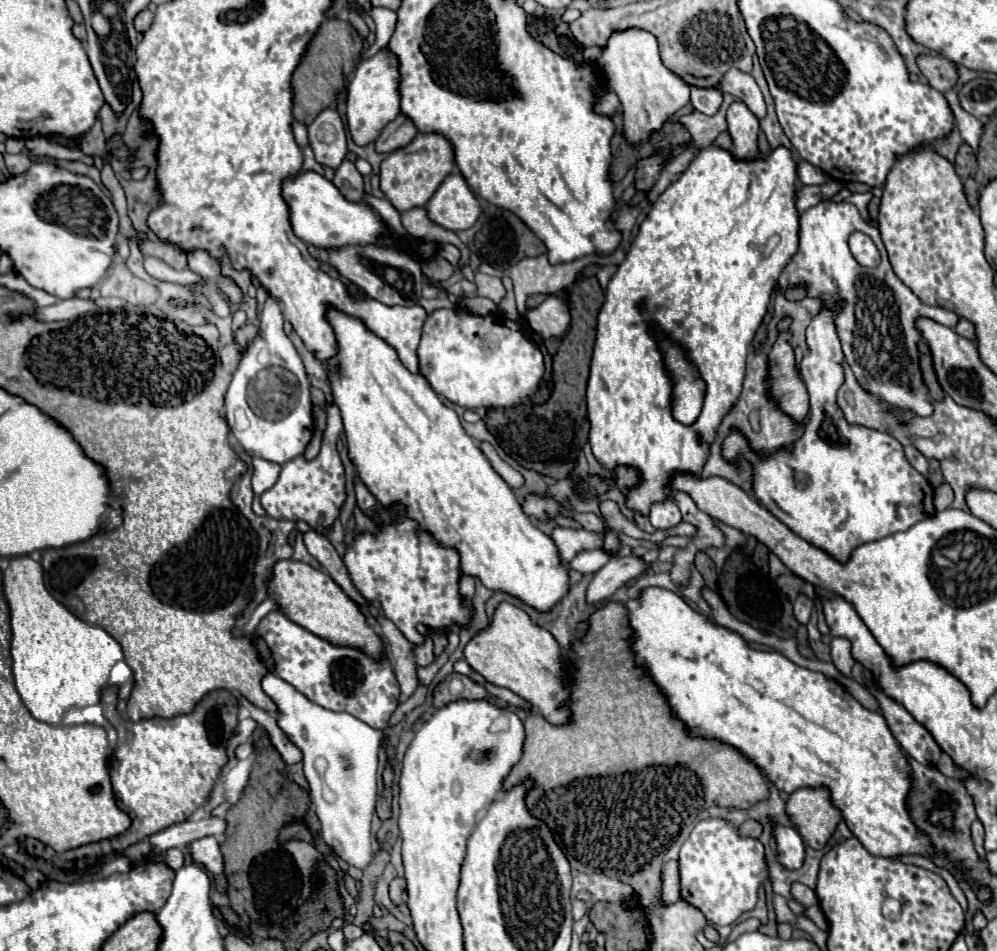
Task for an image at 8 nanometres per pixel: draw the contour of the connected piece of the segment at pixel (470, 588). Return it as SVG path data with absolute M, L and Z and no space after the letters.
M463 575L460 579L460 593L462 598L471 600L475 594L475 578L469 575Z

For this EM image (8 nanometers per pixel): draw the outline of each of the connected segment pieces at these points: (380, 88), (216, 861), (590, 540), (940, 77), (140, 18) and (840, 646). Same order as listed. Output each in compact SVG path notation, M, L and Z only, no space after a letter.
M384 46L374 56L362 60L348 82L346 116L354 142L358 146L374 142L380 136L384 124L388 124L388 120L394 120L398 114L400 114L400 62L396 54Z
M214 836L194 840L186 848L190 850L194 862L200 862L212 874L222 874L224 858L222 858L222 852L220 852L220 844L218 844L218 840Z
M554 528L552 538L558 546L562 562L570 562L582 550L602 548L602 534L588 530L572 530L572 528Z
M920 56L918 66L928 78L930 86L938 92L948 92L958 82L958 68L944 56Z
M142 10L142 12L136 16L134 26L136 26L136 30L138 30L138 32L146 32L146 30L150 28L152 20L154 20L154 14L152 14L150 10Z
M834 638L832 646L830 646L830 656L834 666L838 668L838 672L842 676L850 676L850 670L854 666L854 658L850 654L850 644L844 638Z

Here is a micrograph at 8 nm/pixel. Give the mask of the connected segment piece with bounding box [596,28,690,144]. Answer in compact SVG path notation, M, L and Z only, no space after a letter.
M626 28L626 30L614 30L604 46L602 58L596 62L610 88L616 92L616 96L622 102L624 108L624 136L628 142L640 144L650 138L652 132L660 130L666 120L672 118L676 110L686 106L690 102L690 86L680 80L674 72L670 72L658 52L656 36L642 28Z

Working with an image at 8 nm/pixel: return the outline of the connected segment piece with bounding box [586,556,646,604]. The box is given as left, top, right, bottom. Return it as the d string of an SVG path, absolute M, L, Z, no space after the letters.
M612 556L604 568L600 568L586 590L588 604L600 604L610 600L612 594L626 584L630 578L636 578L646 570L646 564L638 556Z

